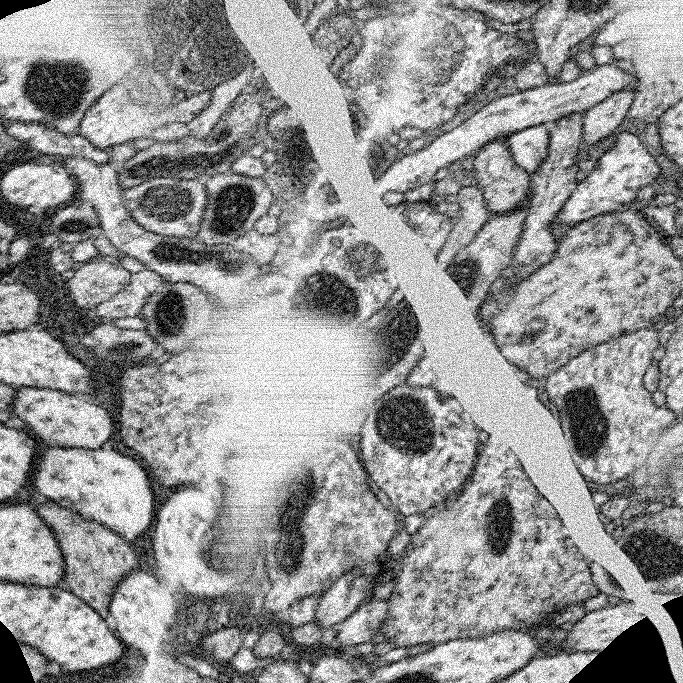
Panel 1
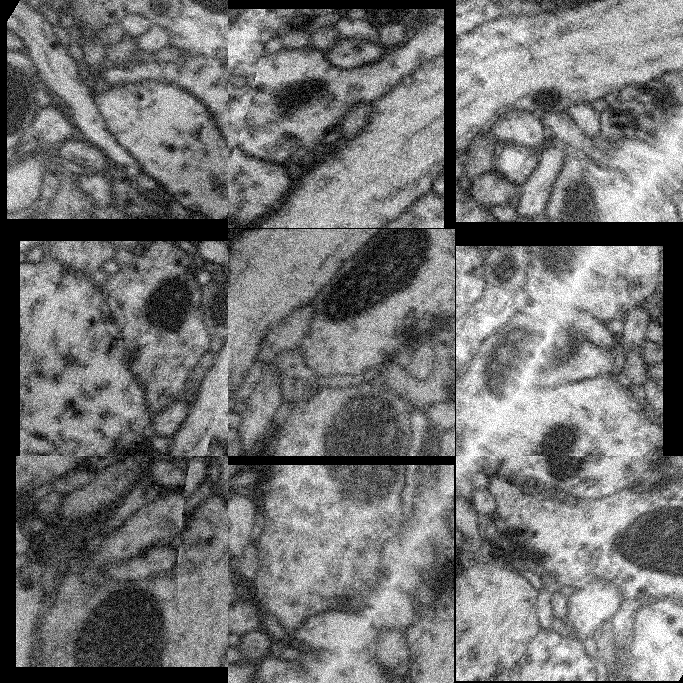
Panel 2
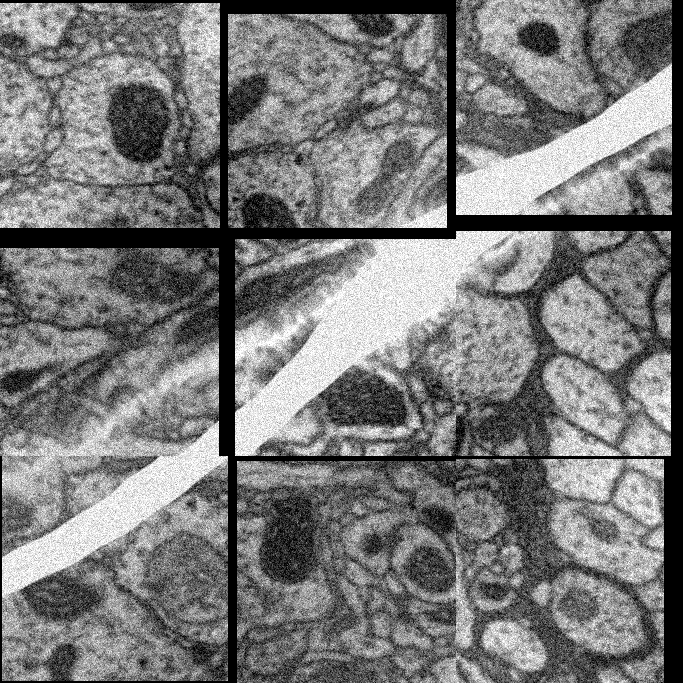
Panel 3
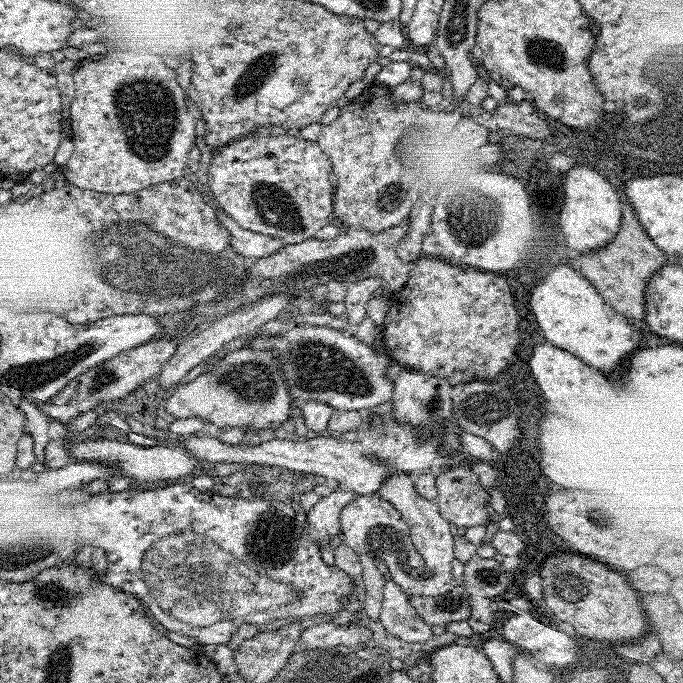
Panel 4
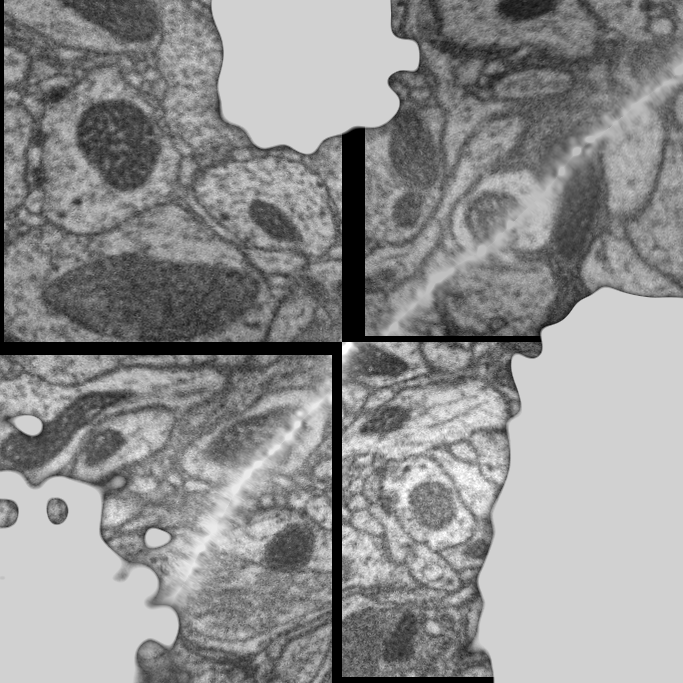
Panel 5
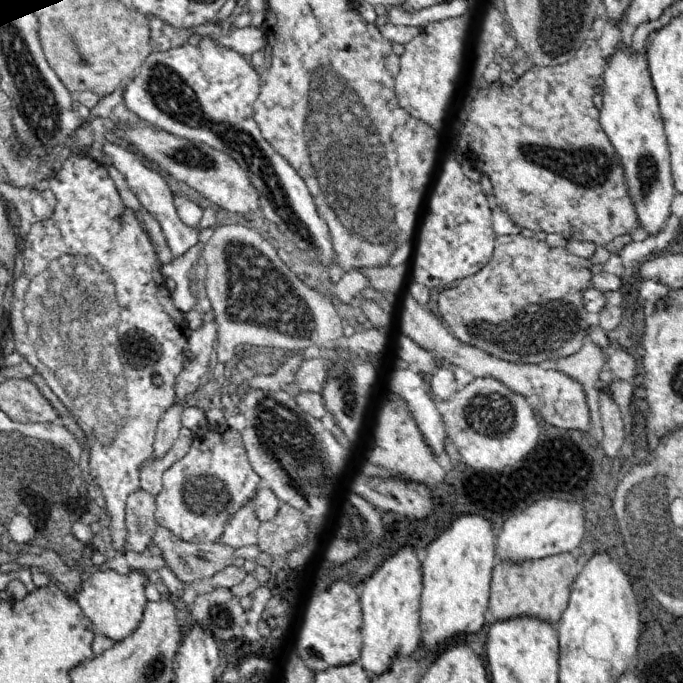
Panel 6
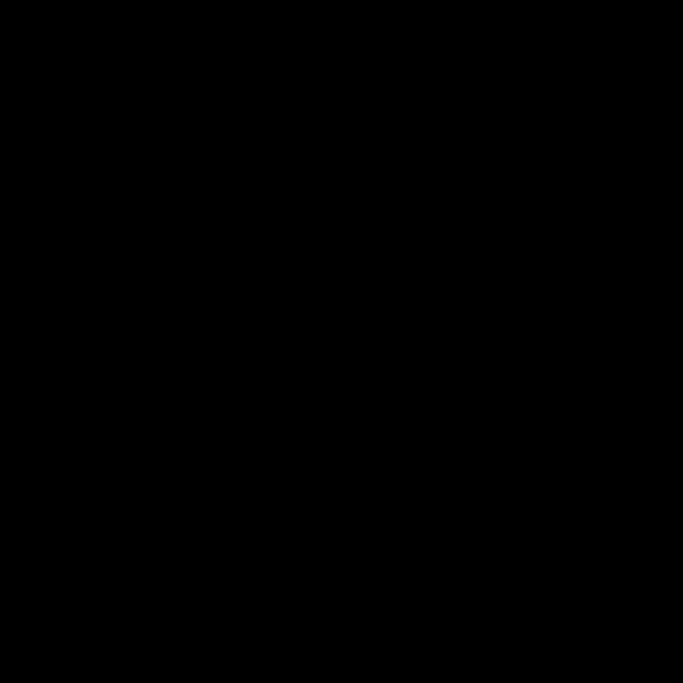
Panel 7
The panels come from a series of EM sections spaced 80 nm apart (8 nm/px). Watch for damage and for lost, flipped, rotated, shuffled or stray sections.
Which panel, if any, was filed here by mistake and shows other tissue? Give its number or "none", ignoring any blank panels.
2

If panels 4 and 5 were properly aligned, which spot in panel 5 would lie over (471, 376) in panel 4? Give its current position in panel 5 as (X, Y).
(496, 352)

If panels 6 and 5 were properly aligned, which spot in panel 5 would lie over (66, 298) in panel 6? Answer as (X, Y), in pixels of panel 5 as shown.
(215, 598)

